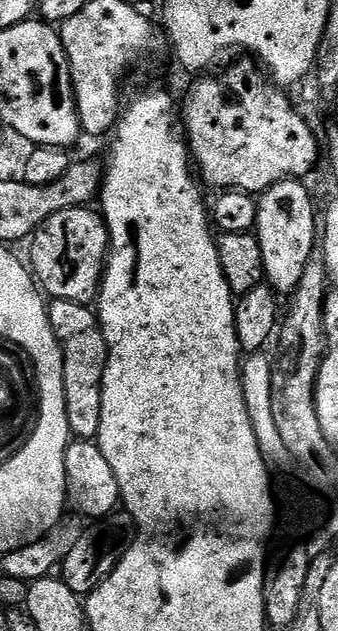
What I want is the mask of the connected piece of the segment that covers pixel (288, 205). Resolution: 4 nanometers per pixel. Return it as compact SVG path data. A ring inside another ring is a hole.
M286 180L275 184L260 195L257 203L257 225L255 233L259 240L259 248L263 248L263 264L268 285L281 296L292 295L303 276L303 268L307 268L307 260L311 257L319 242L319 214L313 211L313 198L309 195L306 183L301 180Z

